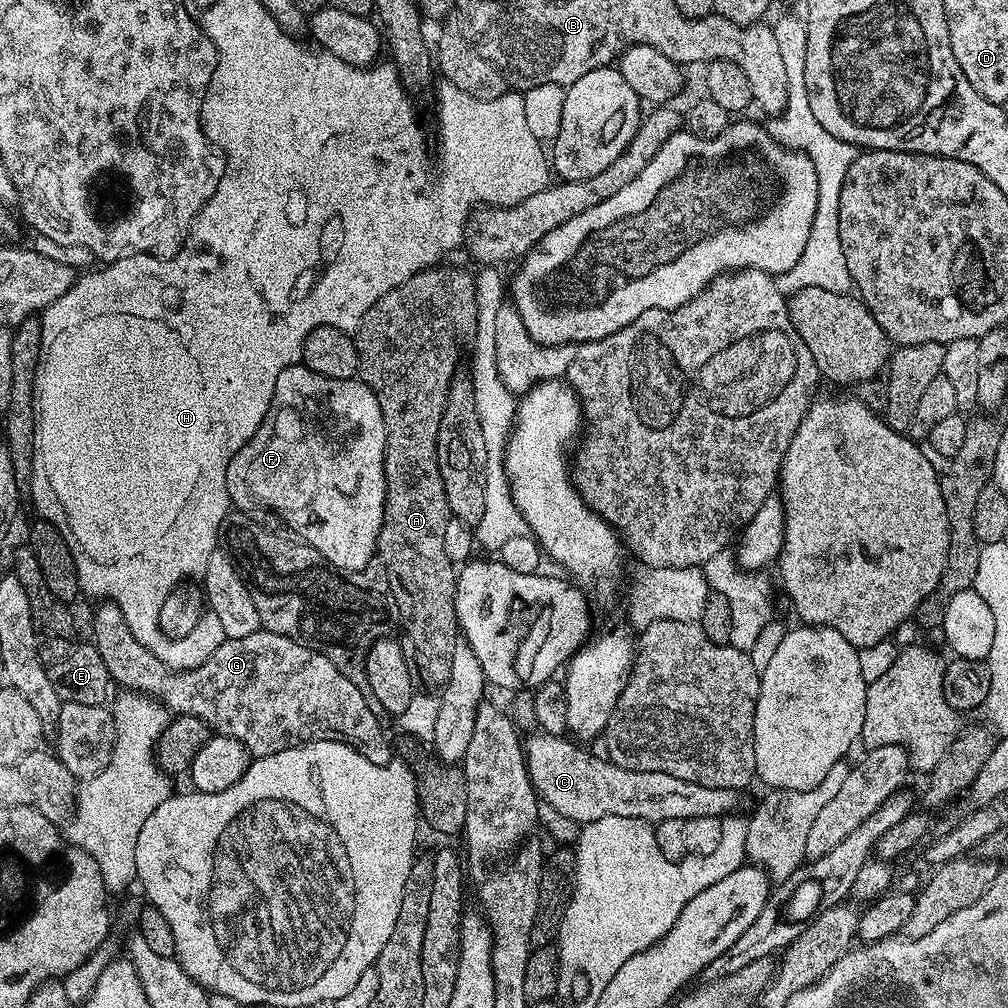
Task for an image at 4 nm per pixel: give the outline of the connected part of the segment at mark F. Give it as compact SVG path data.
M303 362L286 366L282 374L278 374L278 382L274 382L274 398L272 399L272 411L262 422L260 429L238 450L238 454L232 456L232 469L228 472L228 489L232 496L240 500L240 504L250 503L250 498L262 506L281 508L284 516L289 516L296 528L304 532L307 540L312 540L316 548L320 548L323 557L331 557L335 564L343 564L344 569L367 569L371 560L376 556L376 543L378 533L384 517L384 503L386 502L386 478L378 467L384 463L384 451L386 450L386 422L382 418L382 410L378 398L368 389L367 384L359 379L339 380L338 378L326 378L314 370L307 368Z

